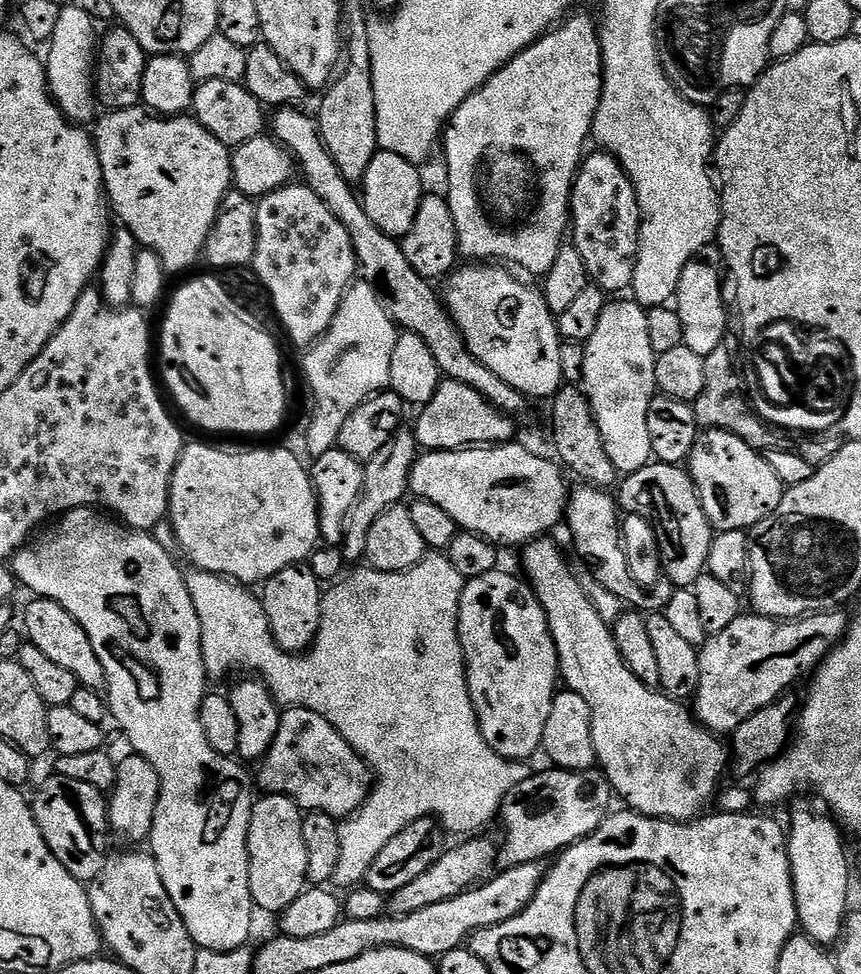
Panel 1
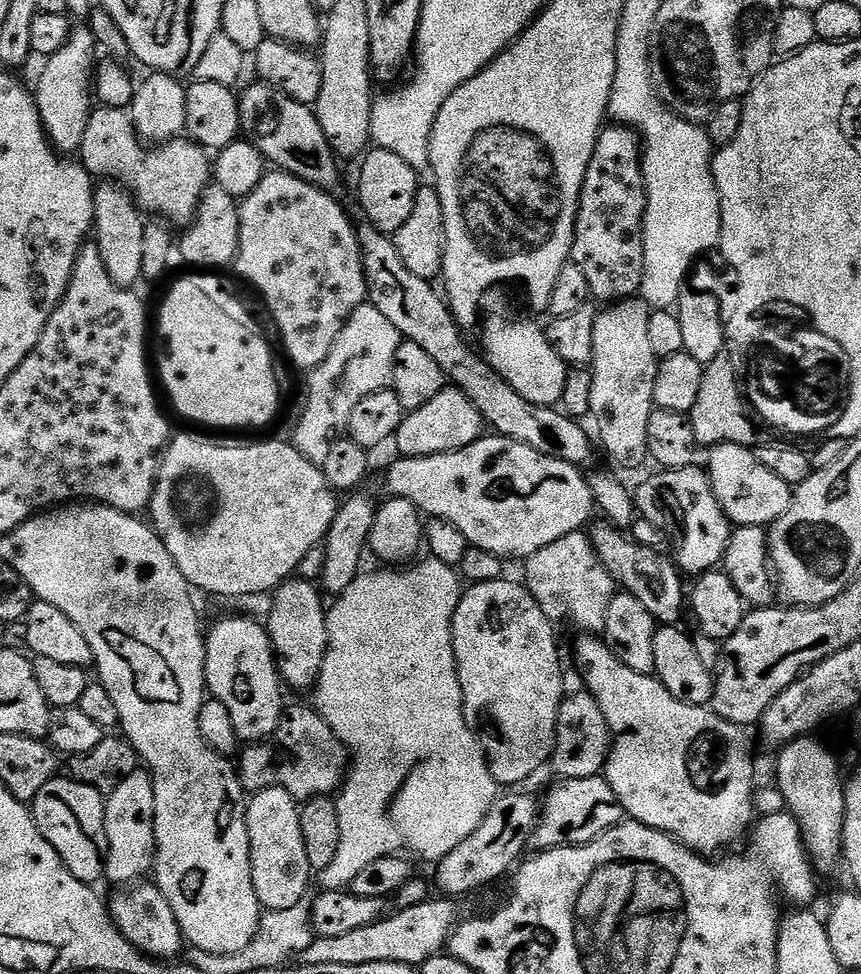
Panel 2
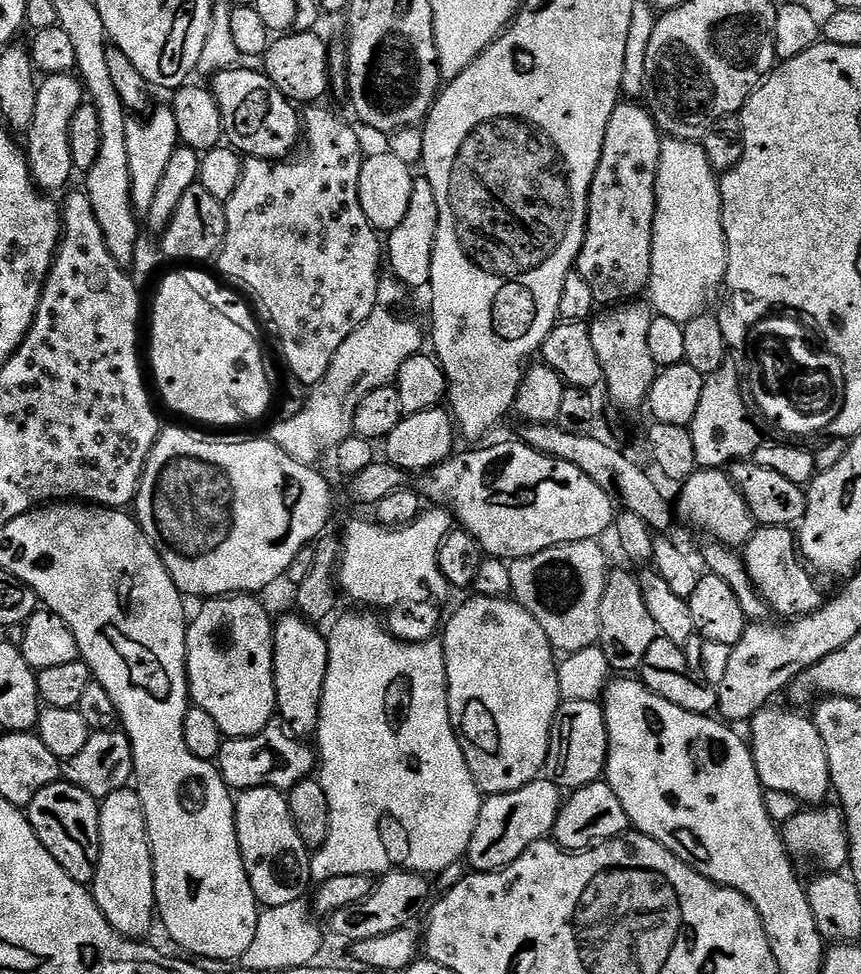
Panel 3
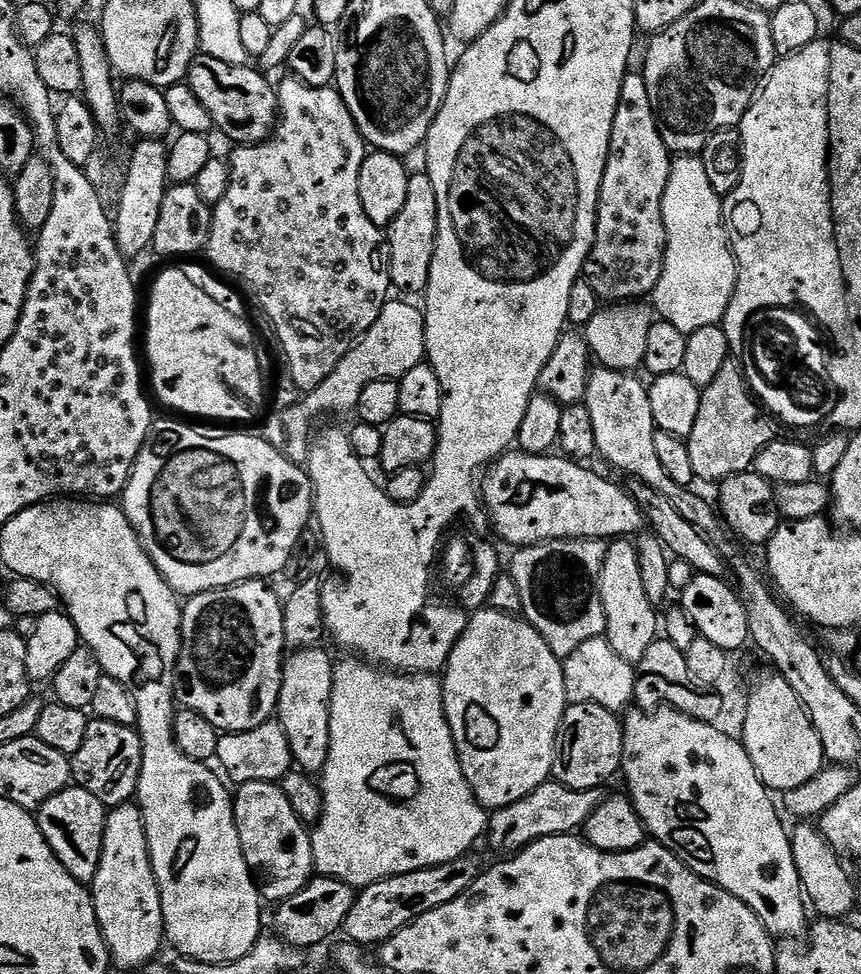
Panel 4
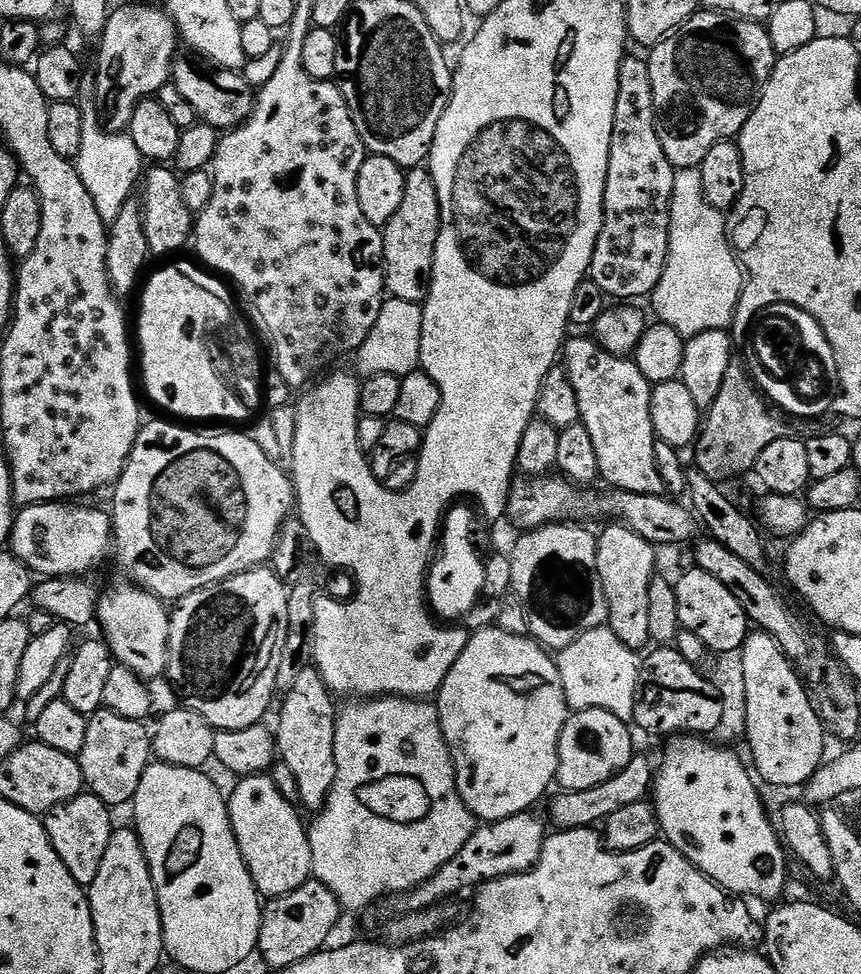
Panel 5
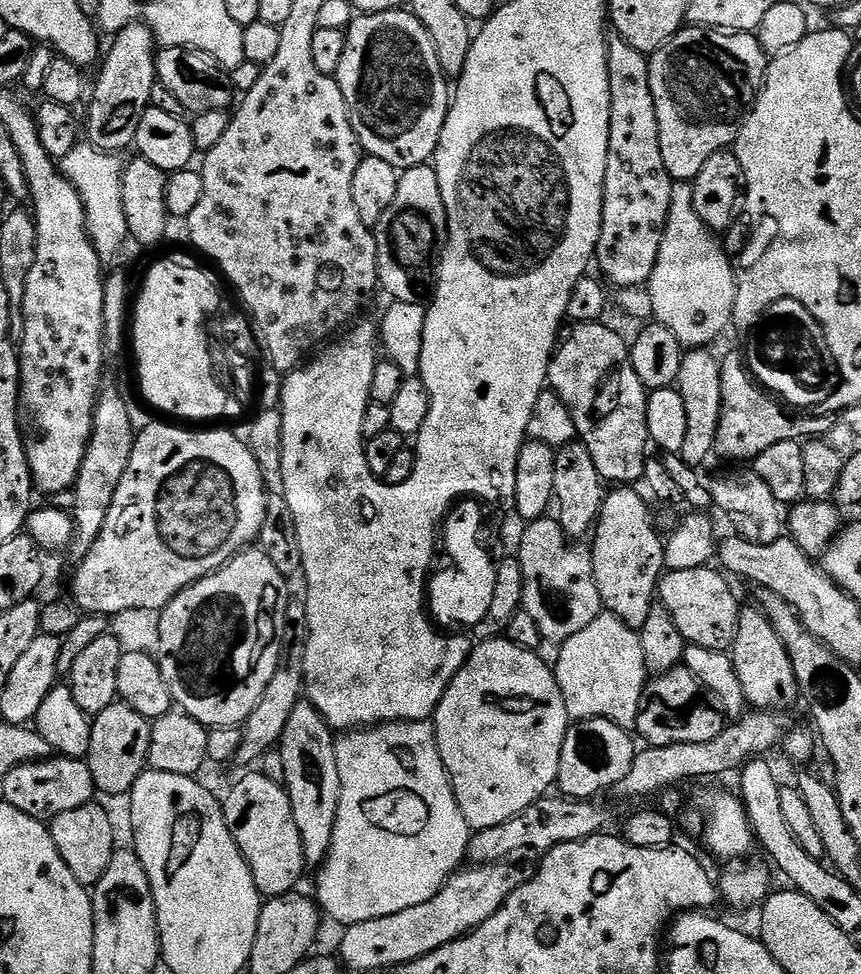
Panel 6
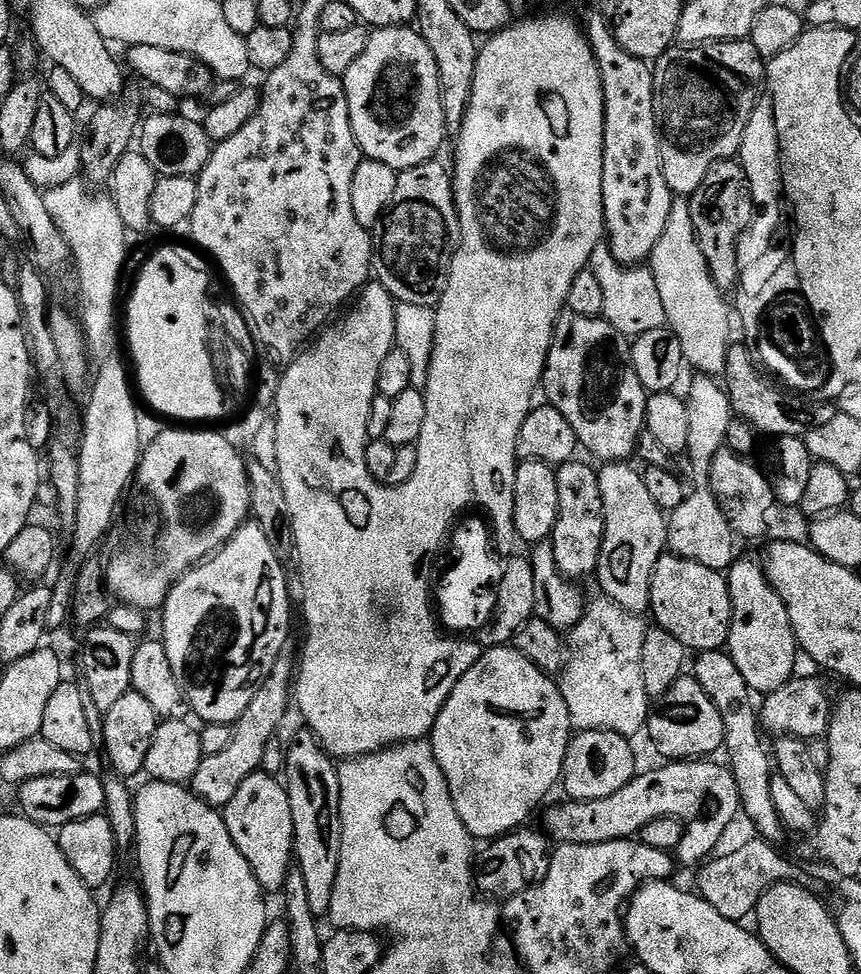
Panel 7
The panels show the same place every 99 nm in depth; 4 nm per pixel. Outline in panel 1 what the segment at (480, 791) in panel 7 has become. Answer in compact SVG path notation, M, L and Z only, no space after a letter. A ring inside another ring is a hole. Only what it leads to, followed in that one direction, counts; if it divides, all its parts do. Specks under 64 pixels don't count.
M497 570L495 572L487 572L481 576L473 576L465 583L464 589L462 590L462 598L460 599L460 641L462 642L462 650L464 651L464 669L468 671L470 698L476 711L476 717L480 723L482 738L488 743L490 750L494 750L502 758L528 762L531 761L530 758L535 752L539 753L541 751L544 743L546 718L550 718L552 699L555 698L558 691L556 680L558 684L560 659L556 656L554 638L550 634L550 626L546 622L546 614L542 610L538 598L533 594L531 587L519 575L517 576L511 576L508 572Z

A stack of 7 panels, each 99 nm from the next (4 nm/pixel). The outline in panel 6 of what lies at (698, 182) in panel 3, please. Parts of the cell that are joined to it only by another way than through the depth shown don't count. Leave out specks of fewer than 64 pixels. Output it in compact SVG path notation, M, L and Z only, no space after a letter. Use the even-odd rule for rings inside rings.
M673 183L668 225L646 290L652 299L655 323L666 326L685 350L712 346L734 320L738 272L715 239L719 240L694 210L691 183Z

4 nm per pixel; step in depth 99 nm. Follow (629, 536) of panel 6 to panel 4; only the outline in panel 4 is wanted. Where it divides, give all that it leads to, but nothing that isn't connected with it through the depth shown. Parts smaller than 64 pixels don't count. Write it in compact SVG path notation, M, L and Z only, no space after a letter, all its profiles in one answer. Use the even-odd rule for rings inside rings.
M616 538L608 544L600 571L600 593L602 610L606 610L604 636L610 646L614 646L614 654L618 654L618 658L633 666L639 664L642 654L646 654L646 650L650 650L650 646L658 638L658 612L650 598L646 598L636 546L631 539Z

